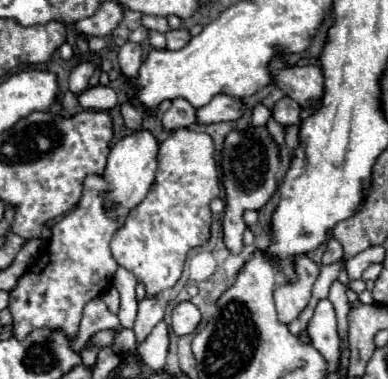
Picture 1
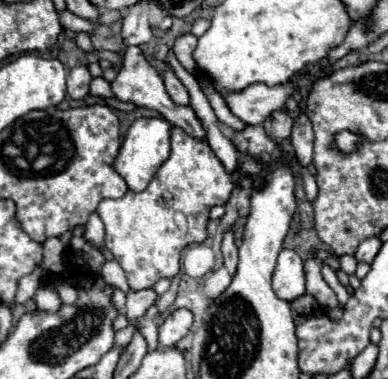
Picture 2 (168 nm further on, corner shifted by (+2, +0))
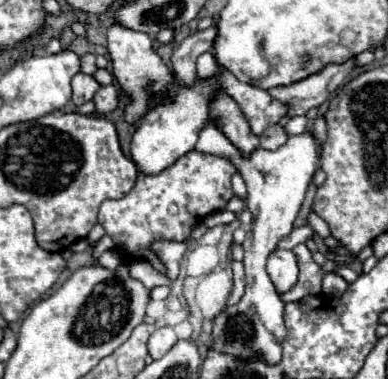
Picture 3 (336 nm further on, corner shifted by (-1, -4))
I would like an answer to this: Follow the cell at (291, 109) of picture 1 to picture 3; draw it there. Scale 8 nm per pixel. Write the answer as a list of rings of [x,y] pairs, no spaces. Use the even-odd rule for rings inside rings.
[[[273,124],[273,126],[269,126],[261,136],[259,136],[259,140],[261,140],[261,148],[267,148],[267,150],[275,150],[275,148],[279,148],[279,146],[283,146],[285,142],[287,142],[287,132],[285,132],[285,128],[281,126],[281,124]]]

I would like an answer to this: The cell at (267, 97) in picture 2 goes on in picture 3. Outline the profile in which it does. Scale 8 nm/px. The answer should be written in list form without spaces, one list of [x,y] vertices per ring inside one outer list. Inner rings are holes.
[[[349,58],[341,64],[325,64],[319,72],[289,84],[271,88],[271,98],[283,102],[287,106],[287,116],[303,116],[311,108],[319,108],[327,98],[335,94],[335,90],[353,74],[357,66],[355,58]]]

